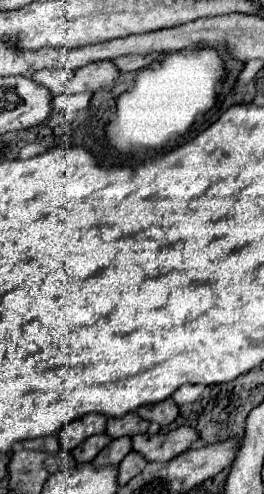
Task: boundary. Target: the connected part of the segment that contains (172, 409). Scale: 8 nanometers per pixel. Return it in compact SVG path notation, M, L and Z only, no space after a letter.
M168 398L168 400L162 400L158 404L138 408L138 414L148 422L158 422L160 426L168 426L178 416L178 404L172 398Z

